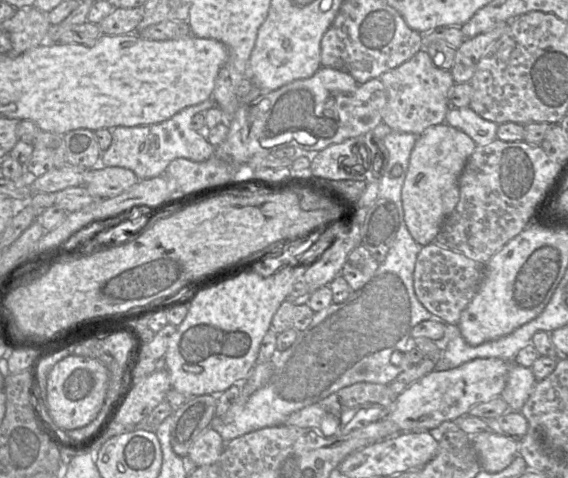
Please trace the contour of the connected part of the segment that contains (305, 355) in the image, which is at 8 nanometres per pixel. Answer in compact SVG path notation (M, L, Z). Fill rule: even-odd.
M392 131L388 135L386 135L382 141L383 144L388 152L388 162L386 164L386 168L384 171L382 171L382 176L379 180L379 194L378 198L385 198L392 201L398 210L399 213L399 228L397 231L397 234L395 236L395 239L386 255L385 260L379 264L374 276L371 278L371 280L363 286L361 289L357 291L353 291L350 296L342 303L332 303L330 306L328 306L326 309L323 309L319 312L315 312L314 317L310 323L310 325L303 331L298 332L298 336L295 340L295 342L286 350L284 351L277 351L275 352L274 356L271 358L271 361L274 365L274 373L269 379L269 381L260 389L255 391L246 402L244 409L234 418L234 420L228 424L225 424L220 417L215 416L214 419L211 421L210 428L217 431L224 442L230 442L231 440L234 440L244 434L247 434L249 432L253 432L265 427L274 427L278 425L282 425L285 423L286 419L289 415L292 413L309 406L313 403L316 403L332 393L337 392L338 390L353 385L358 382L369 382L369 383L377 383L377 384L385 384L388 385L390 382L392 382L400 373L407 370L412 366L412 363L410 361L409 357L409 351L415 347L414 340L411 337L411 330L414 326L419 324L422 321L443 321L436 315L429 312L418 300L415 290L414 290L414 270L415 270L415 264L417 260L417 256L419 252L421 251L422 247L420 244L418 244L413 237L411 236L406 223L404 219L404 210L402 206L402 199L401 199L401 191L404 184L404 180L406 177L408 165L409 165L409 159L412 152L412 149L416 143L416 140L418 138L418 135L412 134L412 133L401 133L401 132L395 132Z

